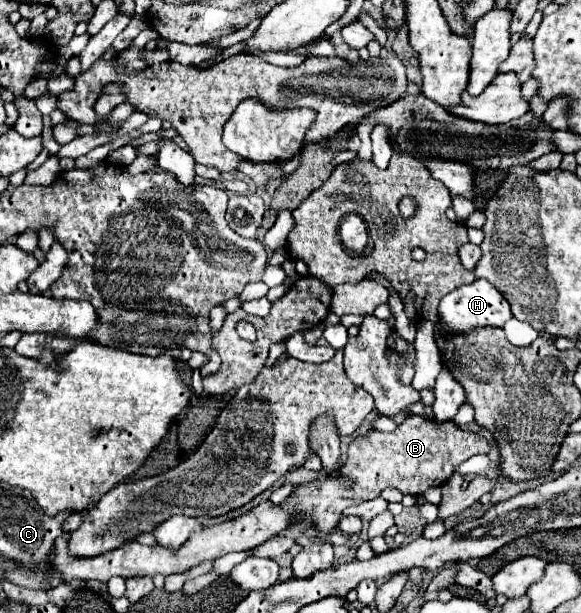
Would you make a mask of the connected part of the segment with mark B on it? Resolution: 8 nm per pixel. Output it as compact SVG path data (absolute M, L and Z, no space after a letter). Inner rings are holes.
M408 413L406 419L392 433L382 433L372 429L364 435L358 435L350 443L348 457L336 477L320 475L312 483L298 485L292 491L292 495L280 505L266 499L258 503L254 509L250 509L248 513L244 513L242 517L236 517L224 523L202 525L200 531L188 537L188 541L178 549L178 553L170 553L170 549L164 549L162 545L148 547L148 545L140 545L132 541L128 545L122 545L120 549L114 549L112 553L80 559L68 553L68 537L72 535L72 531L64 531L56 539L56 545L52 545L52 569L60 573L64 581L96 579L102 583L106 583L114 575L128 579L138 575L166 577L172 573L184 573L202 561L208 561L208 559L214 561L230 551L250 551L256 545L280 535L284 529L294 527L298 517L308 519L320 533L330 533L336 529L342 517L342 511L346 507L376 499L386 487L396 487L404 491L404 495L422 495L426 489L440 487L444 481L448 481L460 463L464 463L472 455L488 453L490 449L492 445L488 439L484 439L482 435L474 431L458 427L452 421L436 423L422 415Z

